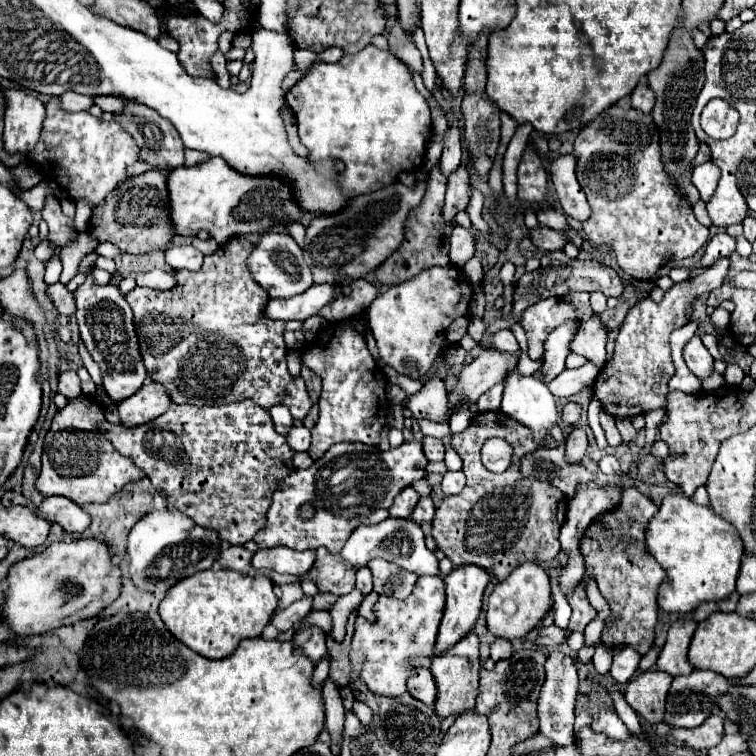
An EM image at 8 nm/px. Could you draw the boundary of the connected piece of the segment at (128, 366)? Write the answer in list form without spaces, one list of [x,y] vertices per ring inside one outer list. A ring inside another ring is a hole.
[[[88,253],[78,267],[78,271],[88,273],[88,277],[74,291],[76,319],[78,319],[78,327],[80,327],[80,337],[84,339],[94,361],[100,365],[104,391],[108,393],[108,397],[112,401],[120,403],[120,401],[128,399],[130,395],[134,395],[144,385],[146,369],[144,369],[144,363],[140,361],[138,337],[136,337],[130,305],[124,301],[124,297],[116,285],[96,285],[92,279],[90,269],[94,267],[96,257],[98,257],[96,253]]]

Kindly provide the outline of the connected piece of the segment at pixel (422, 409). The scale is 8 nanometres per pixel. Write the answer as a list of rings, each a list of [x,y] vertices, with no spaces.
[[[440,361],[436,373],[422,385],[422,389],[414,395],[410,395],[406,399],[406,407],[412,411],[412,415],[416,419],[430,419],[430,421],[446,421],[446,411],[448,411],[448,393],[444,389],[444,377],[446,377],[446,371],[448,371],[448,365],[446,361]]]

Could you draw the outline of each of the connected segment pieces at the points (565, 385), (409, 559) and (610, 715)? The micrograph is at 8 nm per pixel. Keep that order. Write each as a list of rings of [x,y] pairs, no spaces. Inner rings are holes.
[[[586,361],[582,367],[572,369],[572,371],[562,371],[550,385],[550,393],[554,393],[554,397],[570,397],[580,393],[582,389],[586,389],[598,375],[598,367],[592,361]]]
[[[388,517],[376,525],[356,527],[342,549],[342,557],[348,559],[352,565],[366,565],[374,557],[382,557],[416,575],[438,575],[438,559],[434,557],[432,551],[428,551],[426,543],[424,543],[424,533],[422,533],[420,525],[414,523],[412,519]]]
[[[600,707],[600,717],[592,723],[592,729],[598,733],[604,733],[608,737],[612,737],[614,741],[624,741],[624,737],[630,737],[630,731],[626,729],[626,725],[620,721],[620,717],[616,715],[616,711],[604,709]]]

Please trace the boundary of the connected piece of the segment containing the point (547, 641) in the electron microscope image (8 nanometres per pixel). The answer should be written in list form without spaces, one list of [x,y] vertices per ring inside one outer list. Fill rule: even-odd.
[[[556,625],[550,627],[542,627],[538,633],[538,647],[558,647],[560,643],[566,641],[566,629],[560,629]]]

